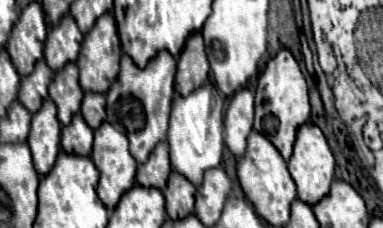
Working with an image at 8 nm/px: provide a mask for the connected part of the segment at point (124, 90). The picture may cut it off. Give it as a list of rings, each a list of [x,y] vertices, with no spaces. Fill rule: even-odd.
[[[159,51],[145,69],[139,69],[131,57],[121,57],[119,77],[111,83],[111,89],[105,93],[107,97],[107,121],[115,129],[123,129],[129,139],[129,151],[137,163],[147,161],[151,149],[167,137],[167,123],[171,101],[175,95],[175,59],[167,51]]]

